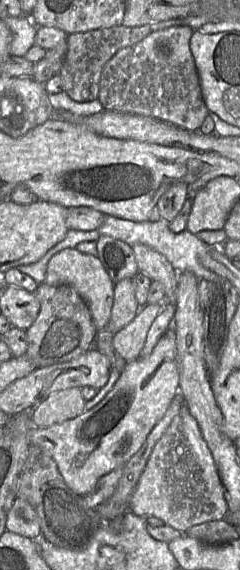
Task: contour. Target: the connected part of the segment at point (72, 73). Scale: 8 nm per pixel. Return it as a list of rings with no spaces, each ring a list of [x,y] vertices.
[[[169,19],[143,26],[128,27],[118,25],[68,35],[67,53],[59,71],[63,80],[64,91],[71,99],[77,102],[87,102],[98,99],[103,67],[118,50],[135,45],[153,32],[173,26],[181,26],[182,24],[181,19]]]

